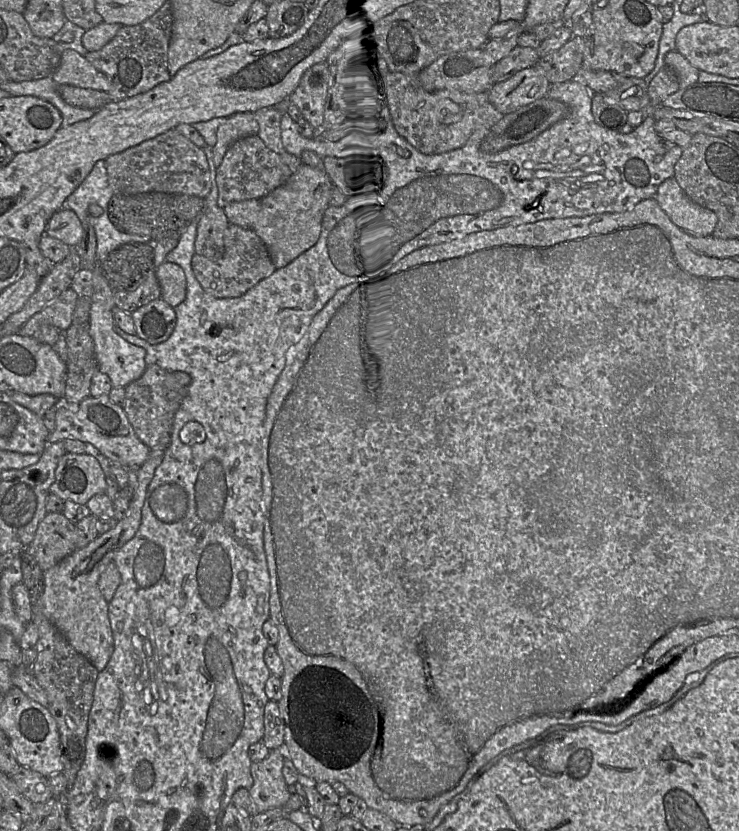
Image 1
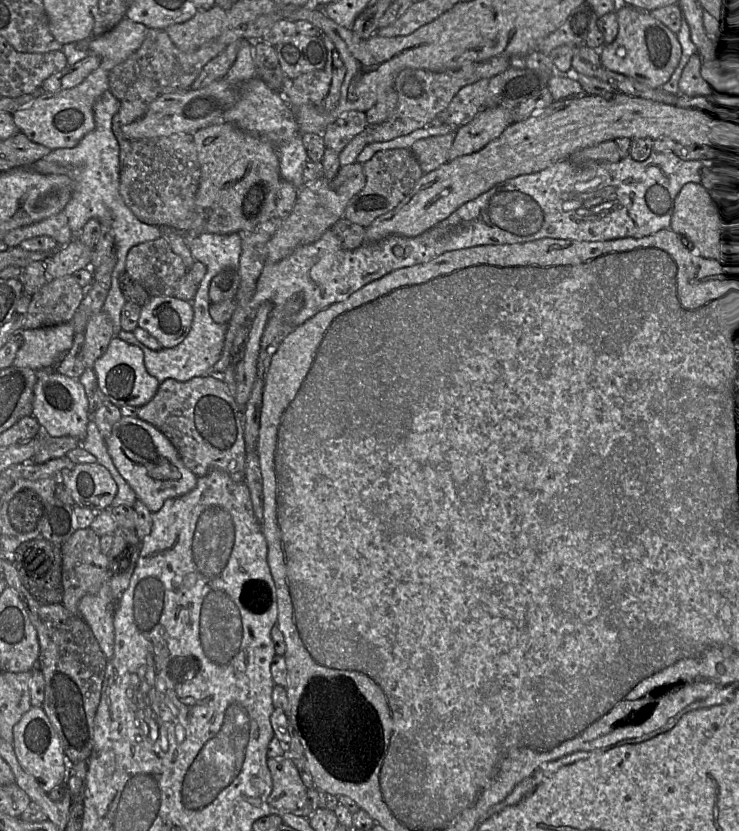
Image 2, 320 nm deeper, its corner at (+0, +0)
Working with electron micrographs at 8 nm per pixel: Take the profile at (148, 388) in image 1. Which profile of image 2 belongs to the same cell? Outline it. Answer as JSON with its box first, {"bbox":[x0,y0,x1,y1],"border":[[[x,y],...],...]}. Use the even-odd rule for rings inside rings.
{"bbox":[137,376,245,482],"border":[[[200,376],[186,382],[166,379],[155,396],[139,408],[137,418],[158,429],[175,447],[185,467],[197,477],[221,470],[234,482],[245,482],[244,407],[237,404],[220,376]]]}

